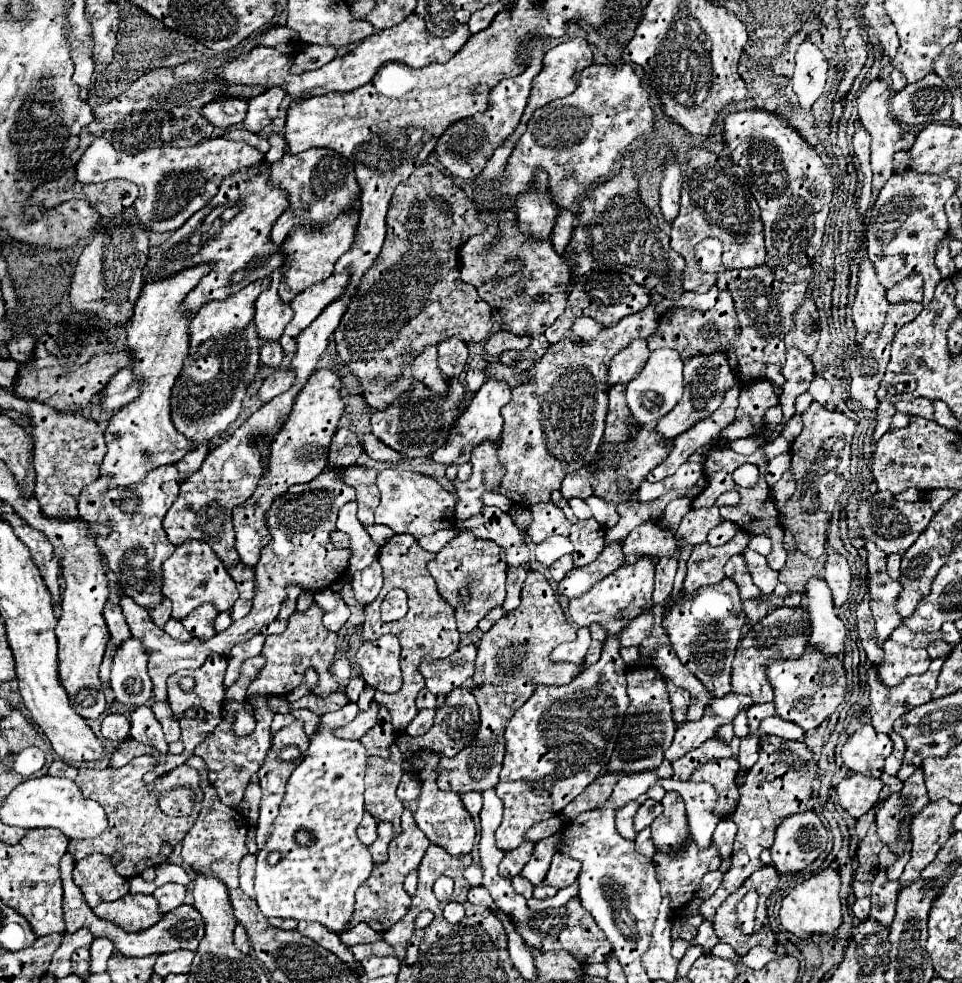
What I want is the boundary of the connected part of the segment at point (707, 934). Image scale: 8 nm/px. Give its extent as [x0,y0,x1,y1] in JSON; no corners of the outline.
[697,923,719,953]

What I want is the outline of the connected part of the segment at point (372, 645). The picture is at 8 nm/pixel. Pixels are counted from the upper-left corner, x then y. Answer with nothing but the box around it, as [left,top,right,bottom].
[355,635,401,693]

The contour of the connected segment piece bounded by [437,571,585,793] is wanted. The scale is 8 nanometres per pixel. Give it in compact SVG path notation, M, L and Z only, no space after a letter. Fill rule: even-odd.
M527 571L527 577L529 579L525 579L521 589L521 605L515 611L503 615L501 621L483 633L479 641L471 693L479 705L481 727L473 745L465 747L453 759L441 757L437 767L437 785L443 791L465 793L469 789L493 789L499 781L505 753L503 731L513 713L533 695L537 683L547 686L569 684L585 669L584 663L581 666L571 662L553 665L549 661L549 653L557 643L575 641L577 629L565 619L549 581L543 579L539 571Z

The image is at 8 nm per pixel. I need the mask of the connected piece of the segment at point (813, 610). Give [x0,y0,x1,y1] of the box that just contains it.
[805,577,847,653]

